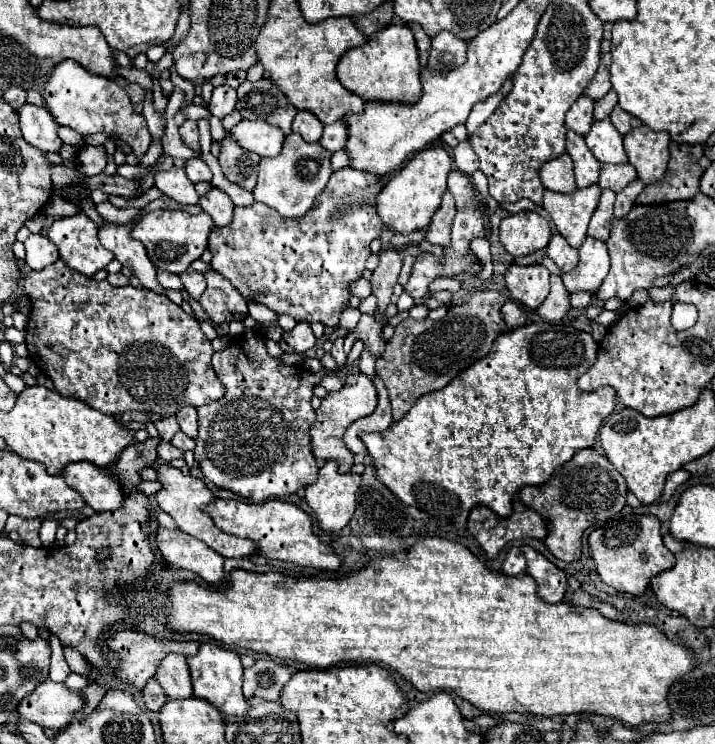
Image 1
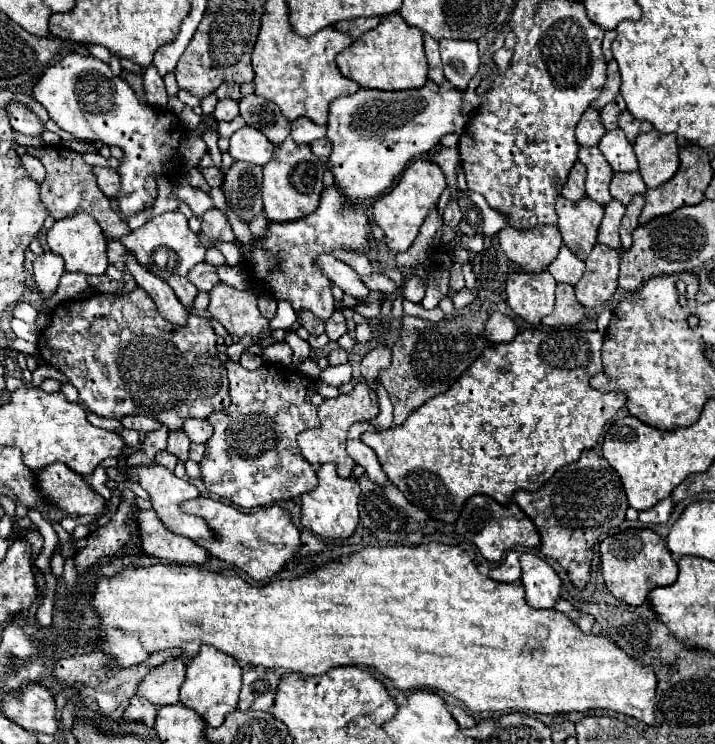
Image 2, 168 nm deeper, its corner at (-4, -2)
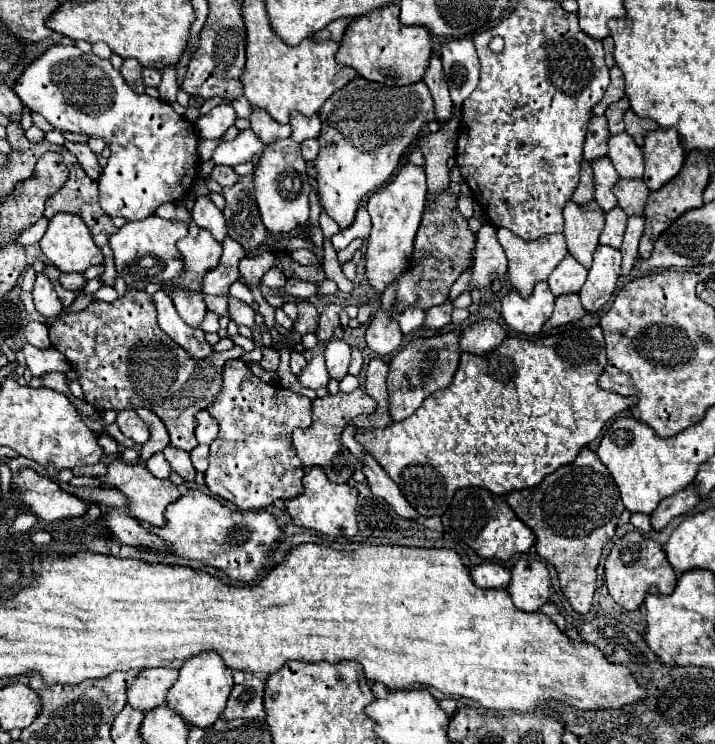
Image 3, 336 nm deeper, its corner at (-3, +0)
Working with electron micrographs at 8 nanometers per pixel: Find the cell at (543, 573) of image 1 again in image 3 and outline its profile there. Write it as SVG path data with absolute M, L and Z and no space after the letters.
M518 560L512 568L508 592L518 610L538 612L550 598L550 572L540 560Z

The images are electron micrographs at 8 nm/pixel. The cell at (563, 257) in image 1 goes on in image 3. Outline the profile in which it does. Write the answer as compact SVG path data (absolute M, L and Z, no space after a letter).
M566 254L566 258L550 274L548 284L554 296L562 296L562 294L578 292L584 286L586 276L588 276L588 270L572 254Z

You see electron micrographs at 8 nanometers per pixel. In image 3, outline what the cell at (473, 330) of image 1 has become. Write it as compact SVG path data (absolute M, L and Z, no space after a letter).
M458 330L428 338L416 338L392 356L388 372L388 398L390 398L390 416L394 422L400 422L410 414L414 414L422 406L426 396L450 386L454 372L460 364L458 340L460 340Z

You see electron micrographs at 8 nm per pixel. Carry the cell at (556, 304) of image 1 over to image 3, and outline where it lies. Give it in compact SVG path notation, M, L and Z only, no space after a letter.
M564 294L556 298L556 308L554 314L550 316L550 320L544 324L544 330L550 330L554 326L564 326L570 322L578 322L582 316L586 314L586 310L580 304L578 294Z

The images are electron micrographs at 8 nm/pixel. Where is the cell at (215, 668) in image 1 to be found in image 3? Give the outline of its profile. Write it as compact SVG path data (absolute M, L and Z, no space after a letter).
M214 650L202 652L198 656L192 656L190 660L184 662L180 668L180 676L174 682L174 686L168 690L166 704L176 710L188 724L200 726L200 728L210 728L226 708L230 690L234 686L232 680L232 670L224 664L222 656Z

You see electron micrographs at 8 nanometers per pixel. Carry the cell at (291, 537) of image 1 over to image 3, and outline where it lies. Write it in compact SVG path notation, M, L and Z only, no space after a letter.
M200 490L184 492L176 502L166 508L166 526L154 528L150 524L144 524L144 528L168 542L168 552L202 560L208 566L224 570L230 578L238 582L254 582L258 578L258 574L268 562L270 550L282 536L282 528L270 512L230 510L214 496L202 494Z

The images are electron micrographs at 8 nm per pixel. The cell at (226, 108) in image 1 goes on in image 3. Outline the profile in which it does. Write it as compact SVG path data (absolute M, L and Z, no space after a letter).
M222 102L218 104L216 108L212 108L208 114L200 116L196 120L196 130L198 130L198 136L202 138L220 138L236 120L236 112L230 104Z

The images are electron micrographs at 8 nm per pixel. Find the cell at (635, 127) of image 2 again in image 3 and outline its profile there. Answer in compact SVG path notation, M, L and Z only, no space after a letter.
M628 110L628 112L624 114L624 124L626 124L626 132L634 138L634 142L636 142L638 146L642 146L646 132L658 128L658 124L656 124L654 120L640 118L640 116L636 116L632 110Z

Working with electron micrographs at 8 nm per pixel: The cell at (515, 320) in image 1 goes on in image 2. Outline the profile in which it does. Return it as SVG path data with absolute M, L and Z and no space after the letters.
M493 312L487 322L485 322L485 328L483 328L483 336L493 342L493 344L503 344L503 342L511 342L517 334L517 326L515 322L501 314L501 312Z

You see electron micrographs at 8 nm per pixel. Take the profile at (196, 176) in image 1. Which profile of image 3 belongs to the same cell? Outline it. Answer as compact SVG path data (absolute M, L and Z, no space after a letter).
M214 166L212 174L210 174L212 180L216 180L220 186L232 186L234 182L238 182L238 174L232 172L230 166Z

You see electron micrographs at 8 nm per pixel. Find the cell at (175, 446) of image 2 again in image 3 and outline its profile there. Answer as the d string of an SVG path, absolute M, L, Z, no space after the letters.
M166 446L164 456L166 456L166 460L170 462L170 468L172 468L174 472L178 472L178 474L180 474L184 480L188 480L188 482L194 480L196 470L194 470L194 466L192 466L192 462L190 462L190 456L188 456L184 450L178 450L176 446Z

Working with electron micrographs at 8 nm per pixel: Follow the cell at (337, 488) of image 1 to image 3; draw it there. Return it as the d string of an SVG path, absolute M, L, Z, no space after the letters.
M314 466L304 476L304 492L292 500L286 500L288 514L292 516L296 526L318 530L332 538L352 538L358 532L358 520L356 520L356 498L358 490L348 484L334 484L326 478L324 470L320 466Z

